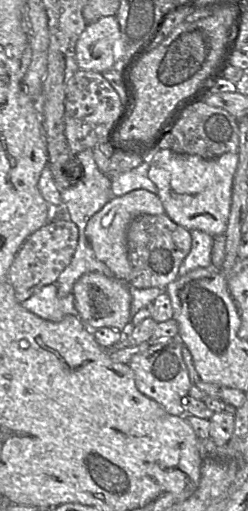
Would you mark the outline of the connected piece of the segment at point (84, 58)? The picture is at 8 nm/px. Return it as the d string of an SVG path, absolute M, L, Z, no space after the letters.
M115 16L103 17L95 23L87 25L76 43L76 62L79 69L83 70L90 70L99 73L106 71L125 72L133 55L134 53L125 61L121 60L123 57L123 36L120 32L119 24Z

